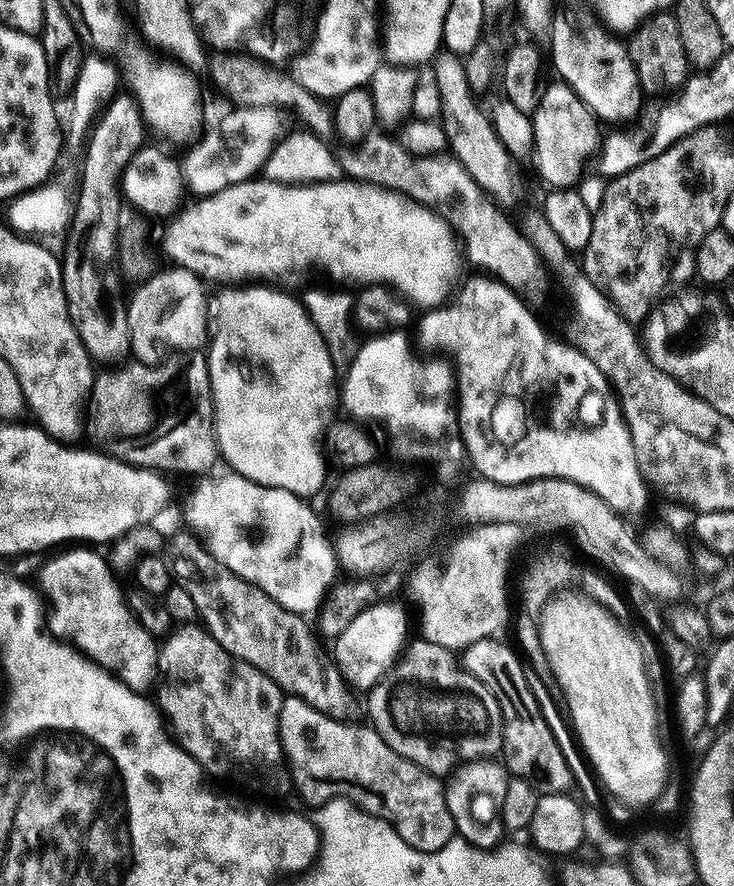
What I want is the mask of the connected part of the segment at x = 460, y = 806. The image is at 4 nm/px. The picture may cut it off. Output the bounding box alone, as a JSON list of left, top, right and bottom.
[446,758,510,849]

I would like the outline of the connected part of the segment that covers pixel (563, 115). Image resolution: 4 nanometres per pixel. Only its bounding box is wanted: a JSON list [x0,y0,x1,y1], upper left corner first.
[532,82,602,188]

